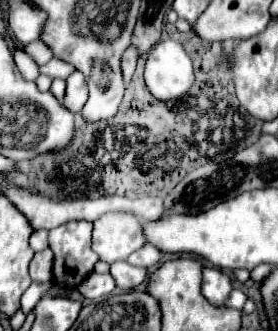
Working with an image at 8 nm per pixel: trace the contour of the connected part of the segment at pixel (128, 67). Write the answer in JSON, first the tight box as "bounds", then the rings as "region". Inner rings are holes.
{"bounds":[121,47,137,83],"region":[[[131,47],[131,49],[127,49],[127,53],[123,53],[123,57],[121,57],[121,73],[123,73],[123,81],[125,81],[125,83],[131,81],[133,71],[135,71],[135,65],[137,65],[137,51]]]}

